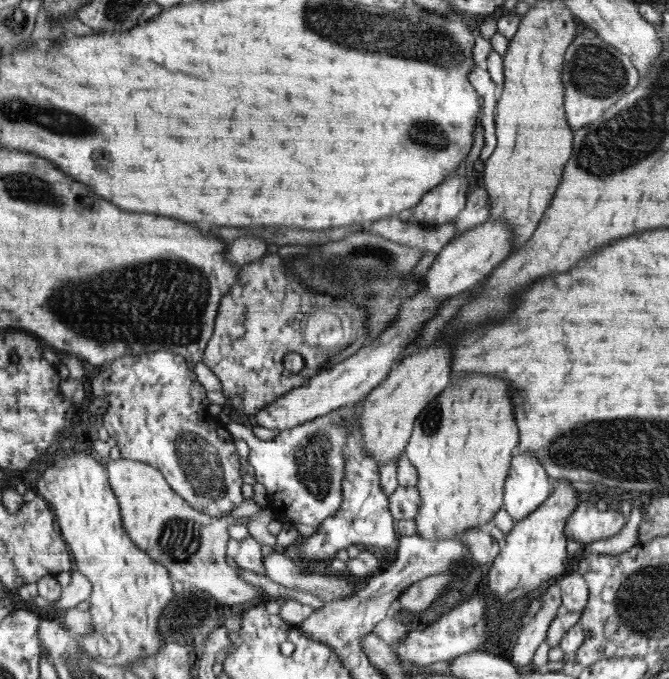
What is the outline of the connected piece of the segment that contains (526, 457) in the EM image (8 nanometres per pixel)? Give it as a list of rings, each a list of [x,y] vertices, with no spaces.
[[[530,450],[513,453],[512,468],[506,481],[505,505],[516,521],[532,514],[552,494],[551,481],[538,458]]]

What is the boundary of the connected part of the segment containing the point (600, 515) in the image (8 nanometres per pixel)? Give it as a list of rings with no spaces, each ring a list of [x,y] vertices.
[[[582,501],[566,521],[566,538],[584,544],[592,544],[615,536],[625,526],[622,512],[607,508],[600,511],[595,503]]]

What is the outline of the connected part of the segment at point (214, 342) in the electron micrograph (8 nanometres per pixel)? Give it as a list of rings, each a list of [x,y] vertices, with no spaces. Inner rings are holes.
[[[264,256],[260,262],[242,266],[237,284],[222,298],[217,327],[202,362],[222,382],[222,395],[248,415],[261,412],[292,388],[301,388],[306,378],[314,376],[336,354],[326,352],[326,348],[342,348],[346,342],[354,342],[356,326],[362,326],[368,318],[366,308],[358,304],[332,302],[328,296],[308,292],[284,274],[278,256]],[[288,352],[304,358],[304,367],[298,373],[290,373],[282,365]]]

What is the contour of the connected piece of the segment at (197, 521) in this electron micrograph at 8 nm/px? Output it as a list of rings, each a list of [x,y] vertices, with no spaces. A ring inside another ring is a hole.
[[[120,458],[107,460],[109,482],[120,503],[121,519],[129,538],[158,563],[166,567],[172,579],[187,587],[210,593],[218,602],[239,609],[256,598],[271,598],[260,586],[240,578],[235,568],[226,564],[228,526],[241,524],[245,528],[250,517],[213,517],[190,506],[173,490],[165,475],[149,463]]]

